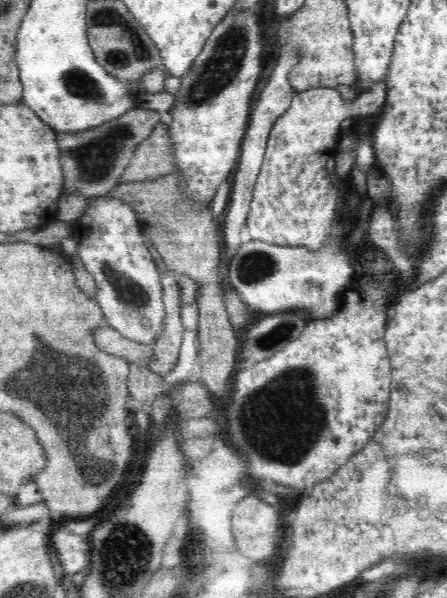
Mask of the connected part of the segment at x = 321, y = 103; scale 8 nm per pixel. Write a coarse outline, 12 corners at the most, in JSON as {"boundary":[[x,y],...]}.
{"boundary":[[297,91],[267,140],[247,226],[254,240],[321,249],[337,217],[326,170],[356,99]]}

